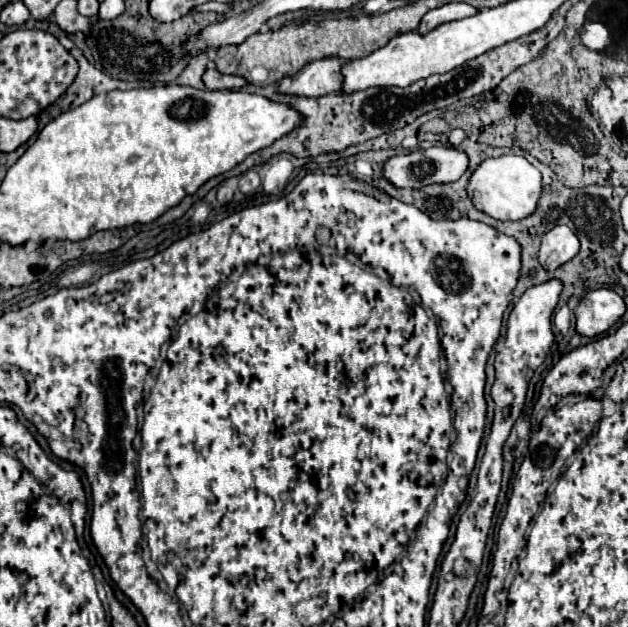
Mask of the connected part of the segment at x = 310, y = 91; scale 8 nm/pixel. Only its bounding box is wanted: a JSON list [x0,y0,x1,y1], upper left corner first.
[276,58,344,98]

